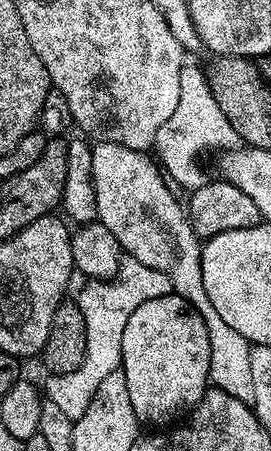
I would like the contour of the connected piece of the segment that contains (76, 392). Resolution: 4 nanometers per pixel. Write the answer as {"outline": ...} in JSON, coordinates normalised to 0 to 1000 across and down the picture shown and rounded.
{"outline":[[[494,581],[469,583],[435,596],[432,612],[413,621],[332,621],[280,650],[280,663],[295,678],[295,696],[310,696],[310,723],[317,725],[317,783],[310,803],[266,829],[232,834],[173,831],[170,860],[162,851],[166,885],[210,898],[229,916],[251,918],[251,927],[280,933],[295,929],[325,909],[325,891],[339,891],[339,874],[354,856],[369,856],[373,843],[395,829],[439,823],[450,803],[450,752],[458,749],[458,723],[472,723],[472,705],[487,705],[487,694],[502,690],[502,678],[520,678],[528,670],[546,670],[546,661],[590,661],[631,654],[624,616],[576,599],[550,596],[546,590]]]}

